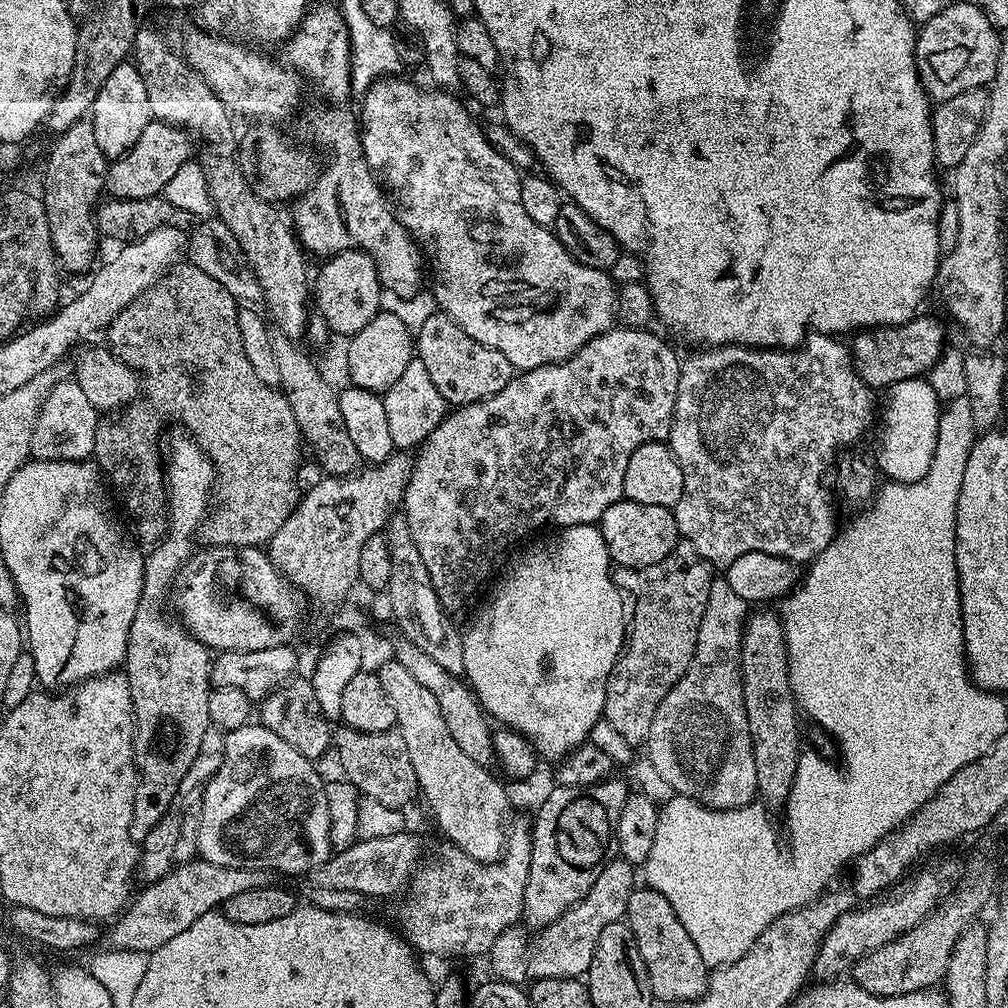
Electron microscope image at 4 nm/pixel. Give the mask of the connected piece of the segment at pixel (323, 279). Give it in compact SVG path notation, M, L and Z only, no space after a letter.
M352 250L339 252L337 256L327 257L323 261L320 273L314 276L314 308L319 319L328 327L329 333L336 332L343 338L351 338L374 318L380 307L380 279L376 264L365 252Z

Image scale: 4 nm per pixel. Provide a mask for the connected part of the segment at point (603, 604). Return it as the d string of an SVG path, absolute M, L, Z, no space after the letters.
M579 524L569 528L561 528L553 531L553 536L548 536L545 540L533 539L528 552L524 552L504 573L500 576L500 585L492 592L488 604L484 604L476 612L476 617L472 620L472 625L464 632L464 653L466 654L466 666L464 667L463 679L469 688L476 693L476 700L485 713L493 721L501 725L520 732L532 743L533 750L537 757L553 762L559 761L568 755L572 749L585 743L589 739L588 732L596 728L596 723L601 723L604 714L604 703L608 693L608 676L612 673L612 667L624 650L626 643L626 600L620 597L620 592L616 589L616 584L612 581L612 576L608 573L610 561L606 542L602 538L599 527L596 524Z

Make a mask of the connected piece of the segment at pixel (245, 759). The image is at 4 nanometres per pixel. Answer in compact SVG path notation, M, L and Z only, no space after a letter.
M259 722L231 729L224 738L222 766L202 789L202 814L194 824L199 859L218 866L262 868L272 874L308 874L326 862L334 851L330 842L330 810L326 810L326 780L316 773L316 767L313 761L298 754L290 742L282 742L278 734Z

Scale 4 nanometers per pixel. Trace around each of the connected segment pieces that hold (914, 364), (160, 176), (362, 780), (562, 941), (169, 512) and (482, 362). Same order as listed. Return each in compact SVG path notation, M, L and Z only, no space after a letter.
M917 314L904 324L863 329L851 337L852 364L864 384L873 390L887 390L903 380L928 374L946 349L944 328L932 316Z
M152 119L146 130L142 130L142 138L138 138L127 155L109 163L107 191L117 200L145 200L160 196L170 178L174 178L174 174L193 159L192 143L194 140L189 133Z
M340 726L334 732L334 753L340 759L343 779L357 788L361 797L382 802L384 806L407 809L412 795L418 792L414 766L410 763L410 754L406 751L406 742L396 728L385 732L363 732L347 726Z
M623 858L609 860L598 878L594 878L594 886L590 886L588 895L583 896L577 904L571 904L553 924L533 931L529 940L529 933L520 926L507 928L498 934L490 949L492 968L496 971L493 973L501 980L509 980L511 984L518 985L542 978L583 977L594 958L598 934L602 934L610 922L625 919L630 894L637 884L638 872L633 865Z
M179 434L180 436L172 436L168 440L168 452L166 448L166 535L155 545L156 548L151 553L150 551L144 558L144 581L142 582L142 598L138 610L134 614L134 622L130 622L130 634L128 635L128 645L126 646L126 654L124 655L123 667L126 669L126 675L130 682L130 698L132 699L132 717L134 718L134 730L136 735L134 737L134 754L136 755L136 775L138 777L136 782L136 797L134 798L134 814L130 822L130 838L137 842L142 842L146 838L146 834L150 834L150 830L154 830L154 826L161 820L167 812L167 808L178 797L180 791L180 783L182 778L186 775L186 770L190 770L190 762L194 762L194 757L198 755L198 745L202 742L202 734L206 734L206 730L210 727L208 718L208 694L213 687L212 683L212 662L214 659L213 653L198 640L189 634L187 628L180 623L175 615L168 616L168 612L164 609L164 603L169 603L170 593L173 591L176 577L182 567L187 561L188 557L193 555L194 547L192 548L191 536L197 535L198 529L203 525L209 511L210 511L210 497L213 495L216 486L216 471L210 462L210 458L196 445L195 440L187 434Z
M436 311L426 322L422 322L414 336L415 355L426 366L438 394L442 394L445 405L463 406L490 398L506 386L514 375L512 363L498 350L474 342L458 322L450 319L445 312Z

